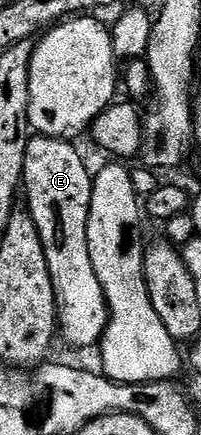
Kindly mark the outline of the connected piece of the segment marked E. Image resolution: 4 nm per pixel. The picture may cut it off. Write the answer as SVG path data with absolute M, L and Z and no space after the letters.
M47 135L31 138L28 149L24 153L24 188L25 206L32 221L36 221L36 229L40 233L40 241L44 245L44 257L48 261L48 273L52 277L52 289L56 297L58 310L58 331L66 338L70 347L99 346L101 337L106 331L106 322L110 320L110 310L104 297L104 289L100 289L100 281L96 277L96 269L92 269L92 257L88 254L88 213L92 205L92 189L94 175L86 168L80 152L74 148L73 142L65 139L50 139Z

